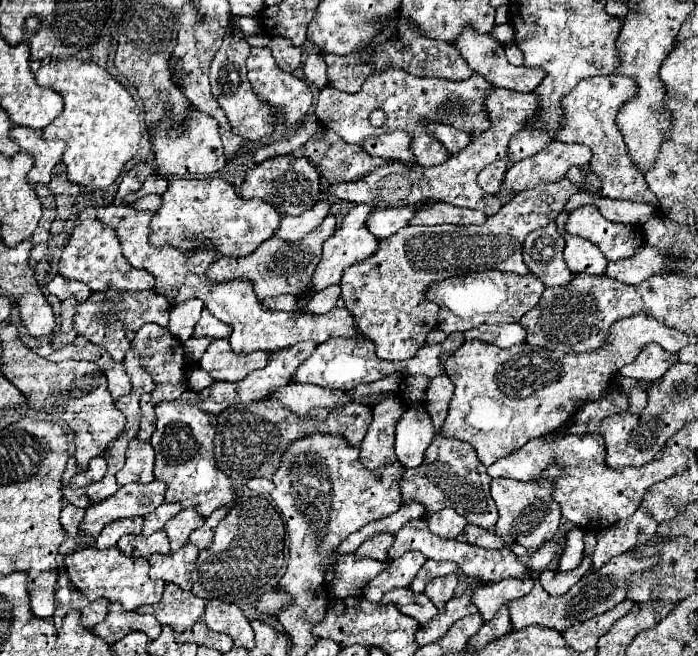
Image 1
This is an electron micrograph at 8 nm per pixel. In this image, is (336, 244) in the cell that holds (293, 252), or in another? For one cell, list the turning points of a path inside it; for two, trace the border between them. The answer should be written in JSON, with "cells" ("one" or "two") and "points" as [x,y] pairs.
{"cells":"two","points":[[298,296],[306,294],[310,289],[313,275],[316,273],[317,265],[322,257],[324,242],[331,235],[335,234],[338,227]]}

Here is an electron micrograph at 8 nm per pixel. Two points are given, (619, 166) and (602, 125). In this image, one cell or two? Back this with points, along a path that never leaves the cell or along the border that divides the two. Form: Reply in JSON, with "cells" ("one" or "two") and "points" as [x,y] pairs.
{"cells":"one","points":[[611,136]]}

